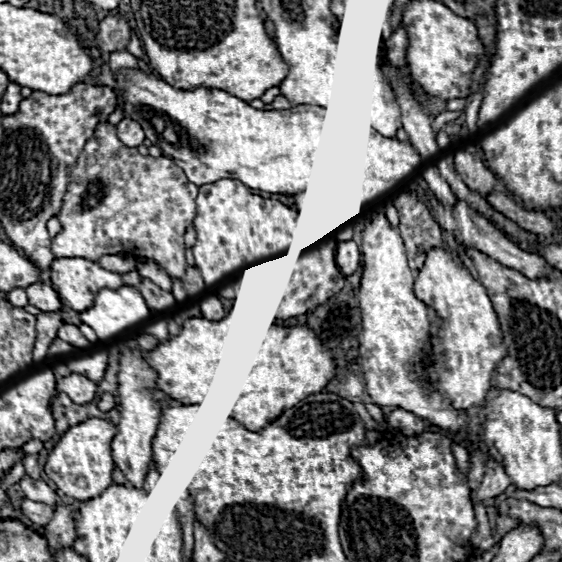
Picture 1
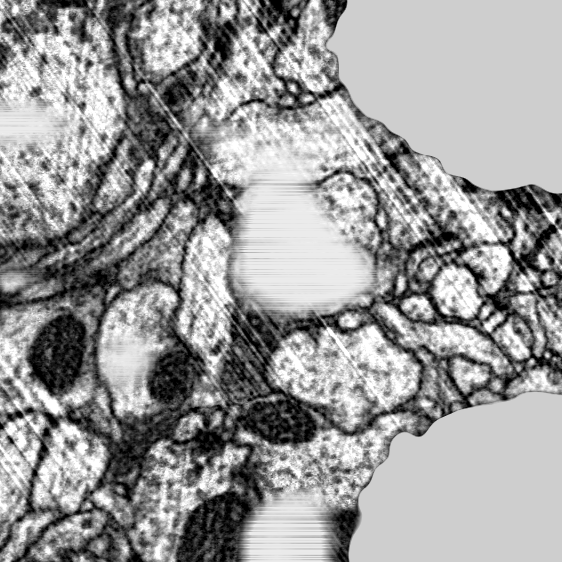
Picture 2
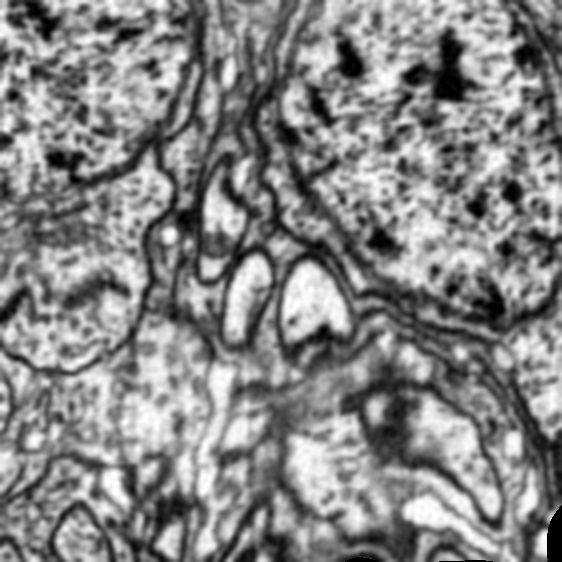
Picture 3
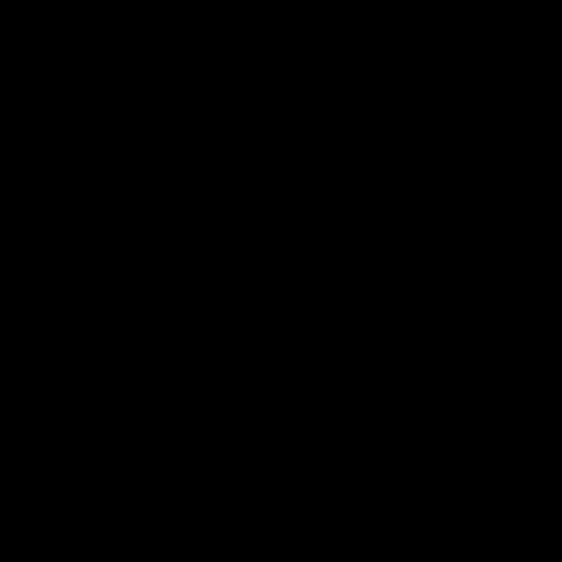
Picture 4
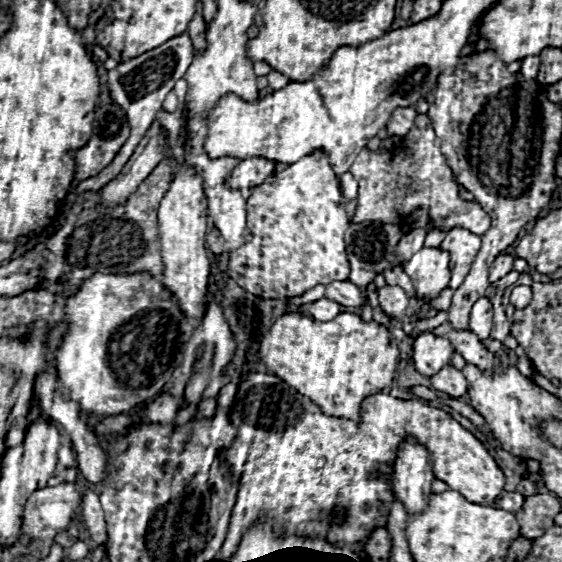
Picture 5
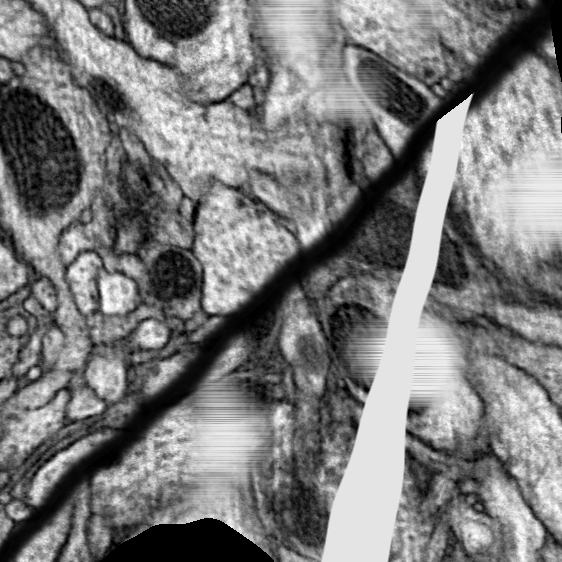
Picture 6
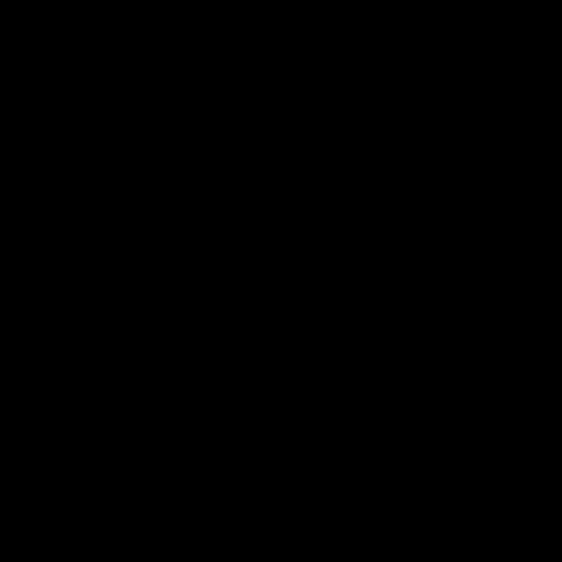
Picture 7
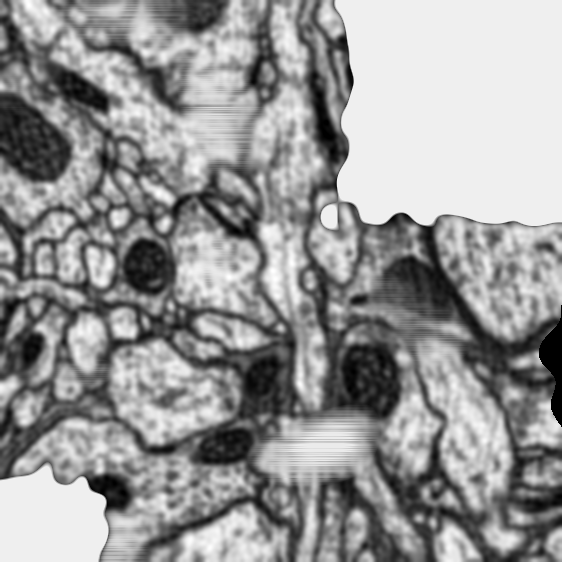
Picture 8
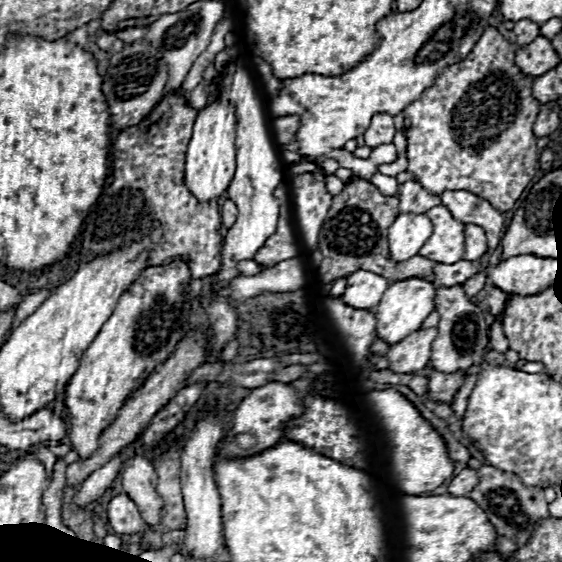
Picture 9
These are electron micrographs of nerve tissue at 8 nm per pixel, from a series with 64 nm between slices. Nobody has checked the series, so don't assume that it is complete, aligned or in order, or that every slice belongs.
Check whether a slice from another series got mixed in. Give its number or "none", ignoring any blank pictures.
3

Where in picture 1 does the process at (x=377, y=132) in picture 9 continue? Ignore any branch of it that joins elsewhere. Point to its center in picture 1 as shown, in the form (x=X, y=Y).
(x=128, y=131)

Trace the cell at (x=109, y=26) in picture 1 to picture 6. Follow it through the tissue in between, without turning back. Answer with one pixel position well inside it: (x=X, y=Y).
(x=101, y=20)

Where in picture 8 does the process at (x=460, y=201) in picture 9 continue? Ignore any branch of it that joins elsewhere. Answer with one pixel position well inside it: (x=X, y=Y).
(x=55, y=223)

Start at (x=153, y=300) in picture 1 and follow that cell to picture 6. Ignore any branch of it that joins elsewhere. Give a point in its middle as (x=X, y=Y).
(x=128, y=264)

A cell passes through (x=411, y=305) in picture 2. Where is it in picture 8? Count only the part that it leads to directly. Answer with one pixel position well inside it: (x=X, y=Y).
(x=123, y=324)

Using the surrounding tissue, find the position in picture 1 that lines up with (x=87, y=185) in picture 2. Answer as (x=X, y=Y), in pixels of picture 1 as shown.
(x=493, y=154)

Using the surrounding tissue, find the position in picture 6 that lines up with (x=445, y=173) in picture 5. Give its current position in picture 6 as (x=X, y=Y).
(x=100, y=194)

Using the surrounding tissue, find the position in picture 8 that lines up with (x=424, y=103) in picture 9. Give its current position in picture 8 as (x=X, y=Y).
(x=85, y=134)

